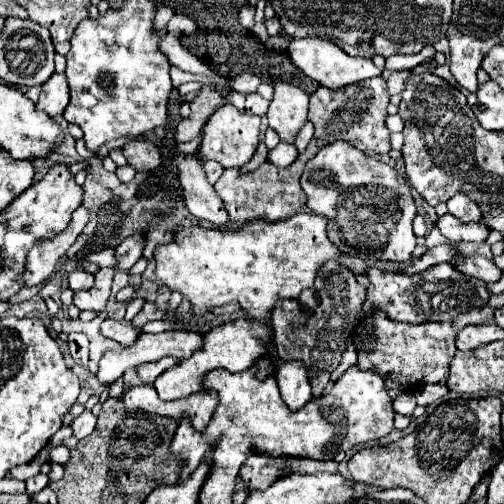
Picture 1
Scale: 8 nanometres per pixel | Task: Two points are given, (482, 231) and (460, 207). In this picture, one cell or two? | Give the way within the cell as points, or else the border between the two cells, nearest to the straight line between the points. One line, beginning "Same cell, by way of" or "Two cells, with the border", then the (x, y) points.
Two cells, with the border (448, 213), (452, 214), (452, 216), (455, 216), (456, 218), (458, 218), (458, 220), (460, 220), (460, 222), (463, 223), (482, 222)

